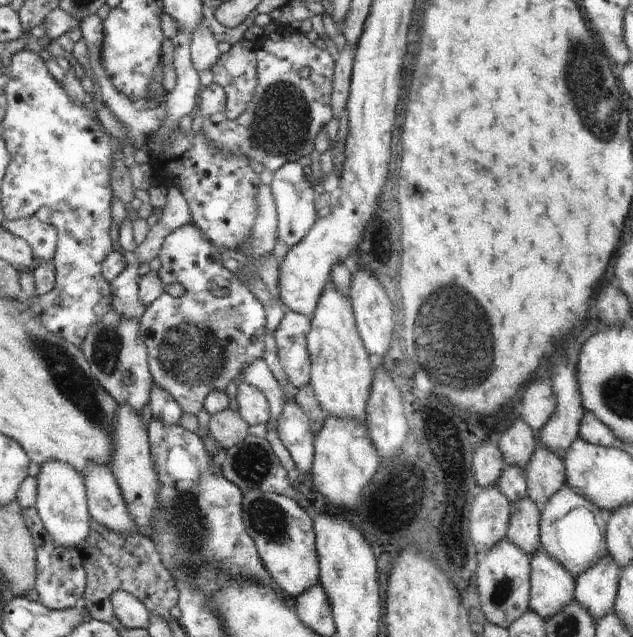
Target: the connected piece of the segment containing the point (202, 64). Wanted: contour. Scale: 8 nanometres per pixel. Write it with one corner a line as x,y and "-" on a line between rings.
202,18
191,32
191,59
197,72
214,68
221,55
217,43
210,27

